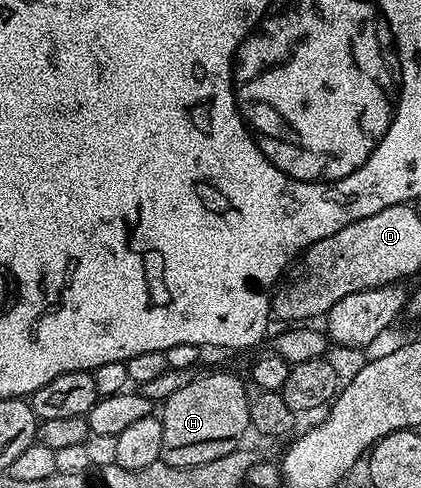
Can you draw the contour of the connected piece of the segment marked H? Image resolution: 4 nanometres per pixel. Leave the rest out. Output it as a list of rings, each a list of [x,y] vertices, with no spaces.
[[[233,373],[200,374],[187,387],[179,387],[159,410],[163,427],[161,460],[172,468],[191,468],[242,448],[241,440],[251,429],[249,395],[250,390]]]

